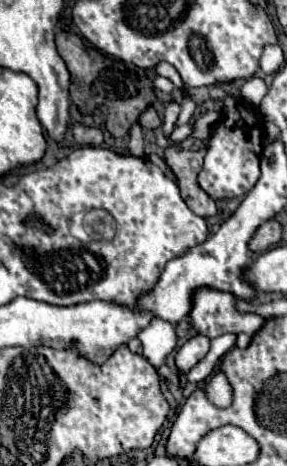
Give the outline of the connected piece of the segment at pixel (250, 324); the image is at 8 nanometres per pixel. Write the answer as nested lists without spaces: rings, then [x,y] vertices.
[[[201,288],[193,296],[191,324],[199,334],[207,338],[217,338],[225,332],[245,332],[253,336],[257,330],[261,330],[265,318],[237,312],[235,296],[229,292]]]

